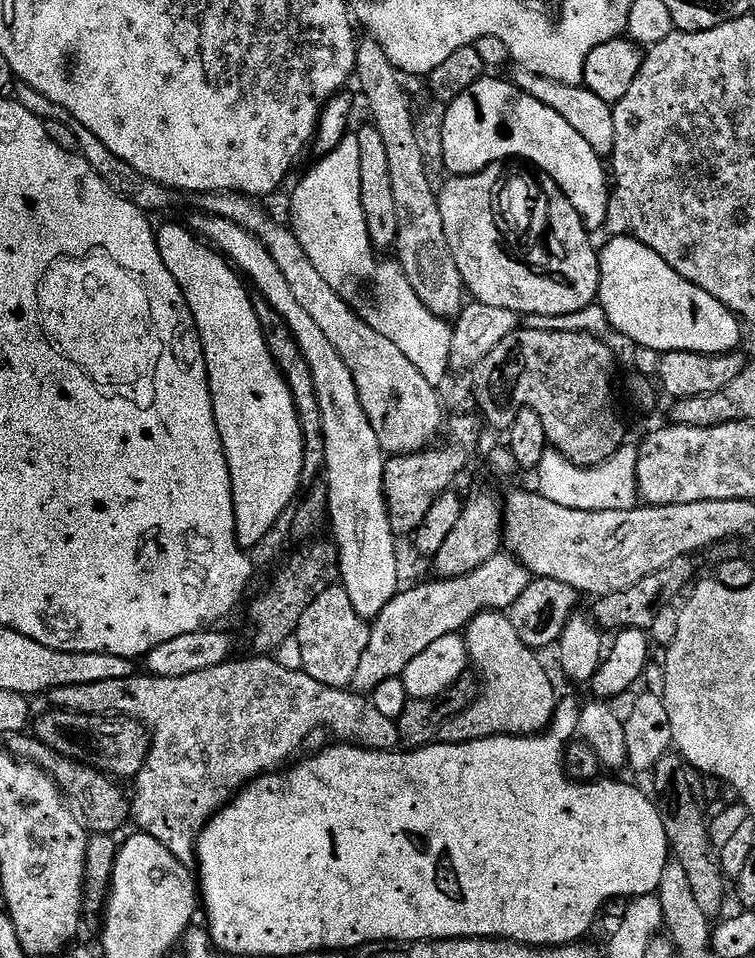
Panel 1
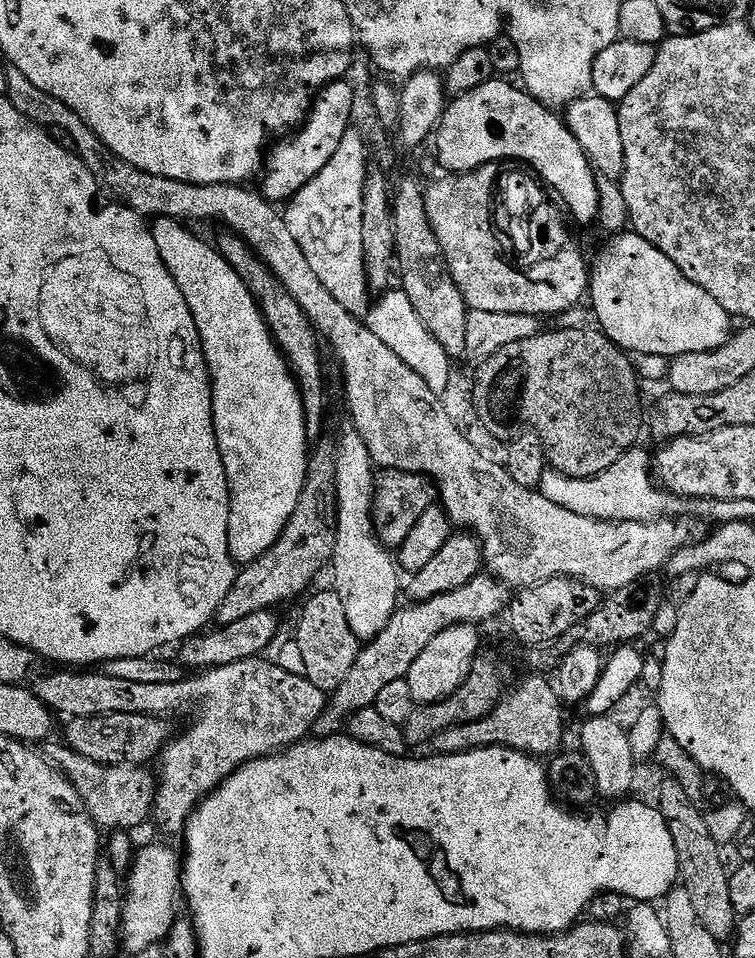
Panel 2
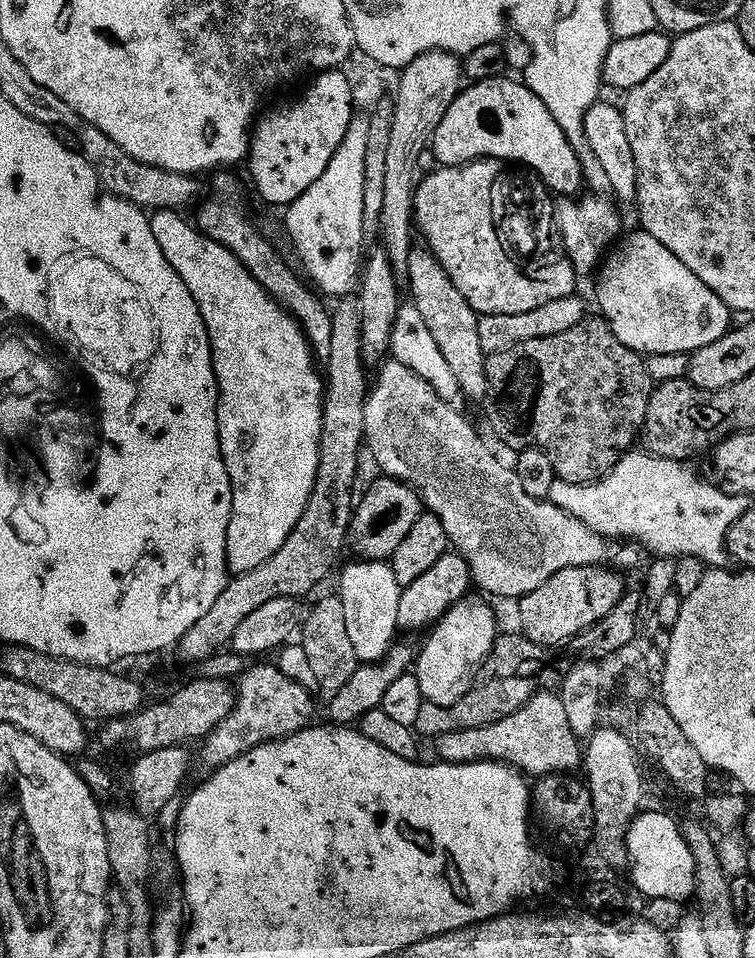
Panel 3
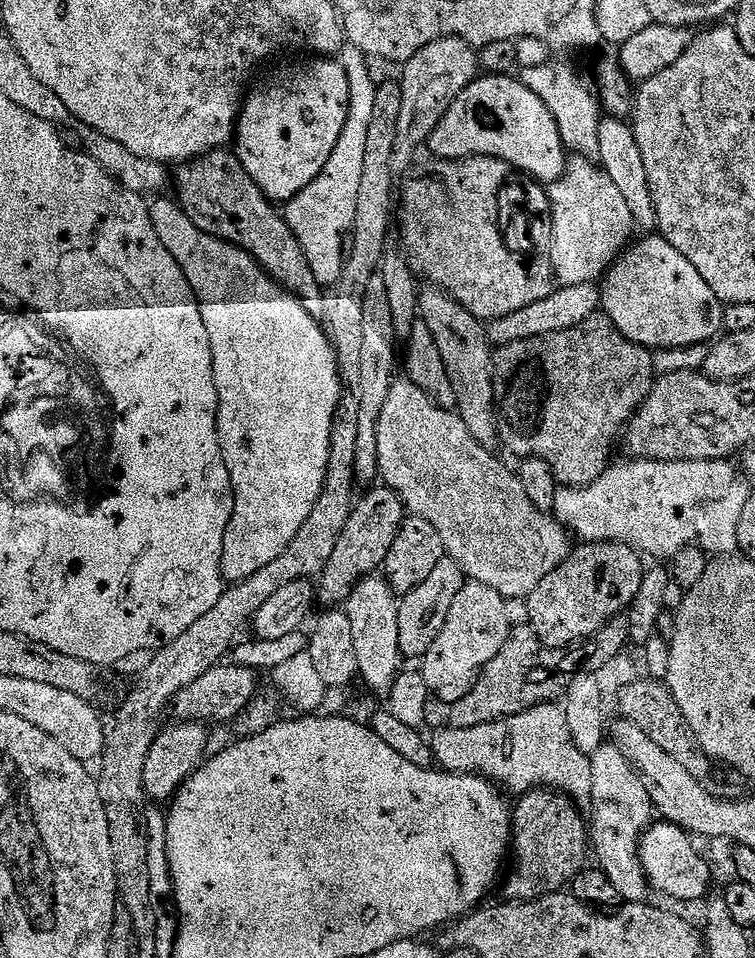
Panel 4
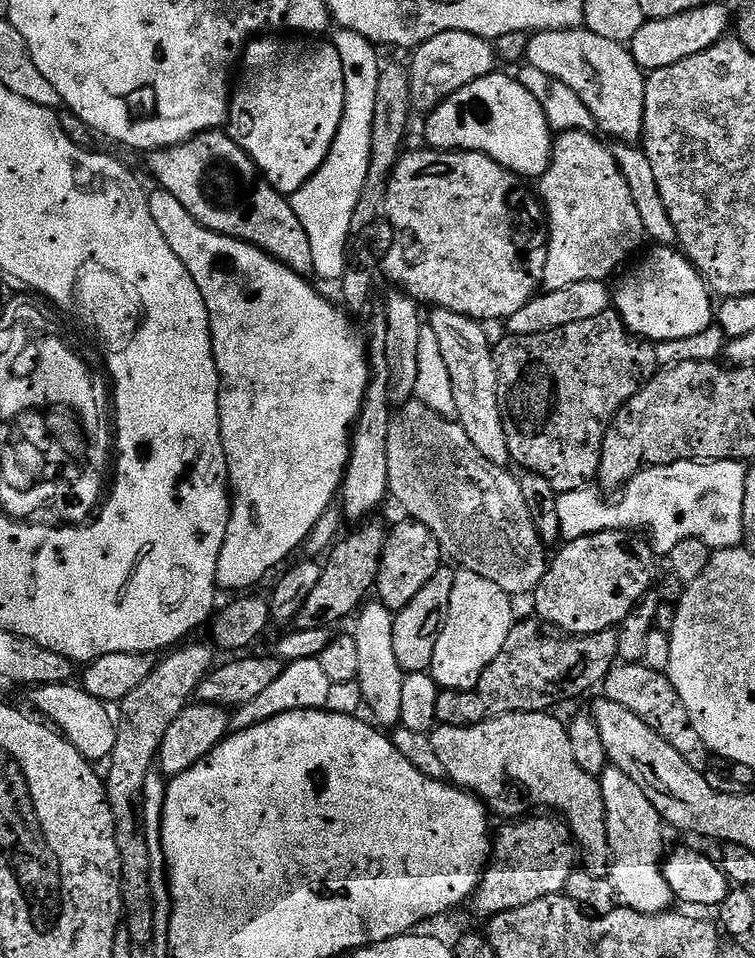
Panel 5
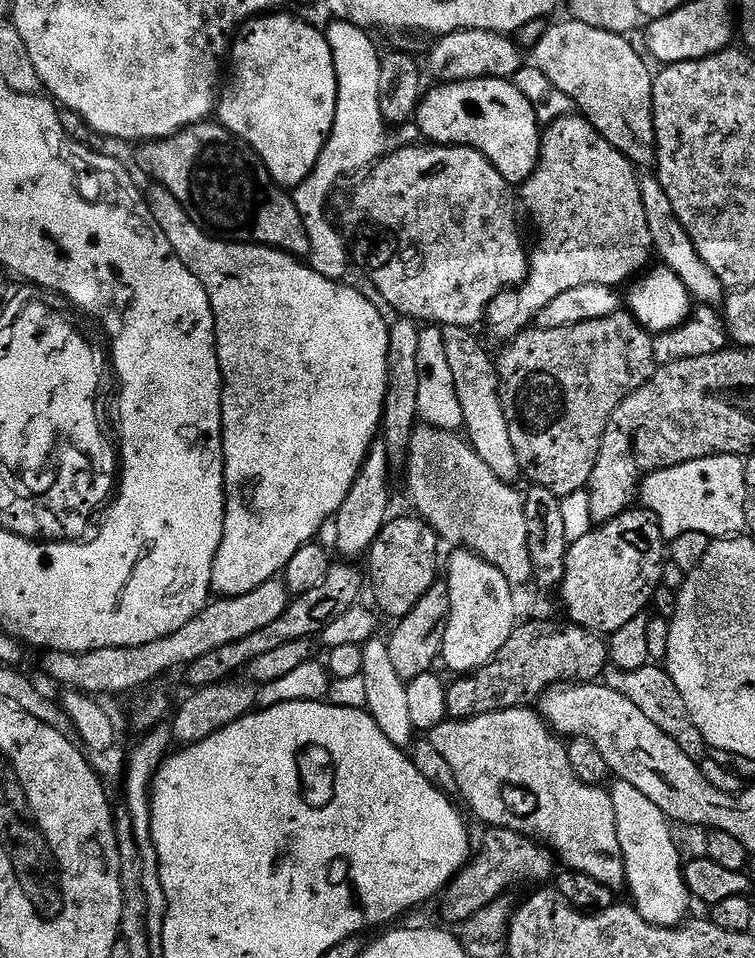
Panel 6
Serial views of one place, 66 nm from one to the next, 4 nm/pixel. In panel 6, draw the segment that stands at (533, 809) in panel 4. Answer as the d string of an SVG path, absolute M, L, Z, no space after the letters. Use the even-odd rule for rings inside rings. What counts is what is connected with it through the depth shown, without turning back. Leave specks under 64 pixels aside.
M488 828L485 831L484 841L481 842L480 848L484 852L480 852L471 857L468 863L456 876L455 880L444 889L442 893L442 901L444 900L444 916L453 926L459 926L468 920L474 914L478 914L478 910L482 910L486 906L490 906L494 901L509 895L511 888L516 888L519 884L536 884L532 886L544 886L544 884L553 879L552 864L554 865L554 856L545 845L535 841L531 836L522 836L512 830L505 828Z

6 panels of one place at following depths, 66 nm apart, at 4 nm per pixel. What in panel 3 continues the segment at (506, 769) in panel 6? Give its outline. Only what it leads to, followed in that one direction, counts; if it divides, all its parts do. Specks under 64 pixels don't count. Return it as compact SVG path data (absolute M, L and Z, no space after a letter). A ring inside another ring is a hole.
M548 690L537 692L530 702L526 702L526 706L490 726L442 734L435 737L434 744L440 755L437 757L443 763L472 764L476 760L499 760L532 778L551 772L575 773L582 764L581 737L570 730L566 706L562 706L559 695Z

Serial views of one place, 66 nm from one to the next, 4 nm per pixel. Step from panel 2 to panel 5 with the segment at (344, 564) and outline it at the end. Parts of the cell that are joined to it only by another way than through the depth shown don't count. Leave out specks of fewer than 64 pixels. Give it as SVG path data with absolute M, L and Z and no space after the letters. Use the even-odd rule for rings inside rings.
M368 602L359 609L355 620L354 637L358 648L358 672L355 681L362 690L367 711L372 711L371 719L381 729L395 729L400 724L402 714L402 682L406 673L402 666L398 666L398 657L394 654L394 614L384 604Z

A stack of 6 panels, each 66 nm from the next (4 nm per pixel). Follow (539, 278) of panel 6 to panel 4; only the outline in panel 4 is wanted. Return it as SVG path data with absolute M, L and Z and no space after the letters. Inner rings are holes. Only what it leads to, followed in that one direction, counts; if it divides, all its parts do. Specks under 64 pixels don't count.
M573 155L564 174L547 189L552 204L552 266L561 285L599 281L629 247L636 228L622 190L599 163Z

